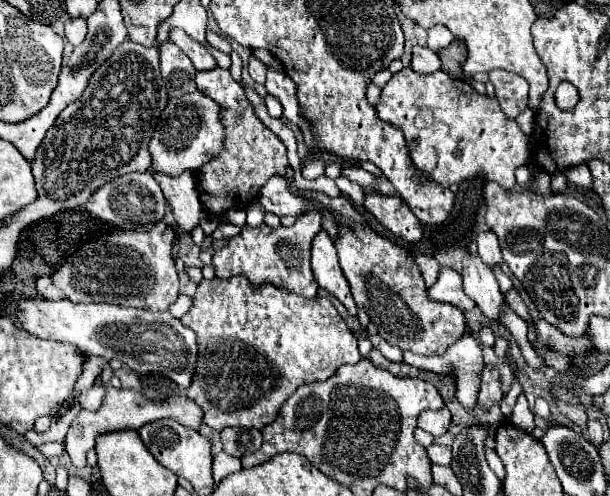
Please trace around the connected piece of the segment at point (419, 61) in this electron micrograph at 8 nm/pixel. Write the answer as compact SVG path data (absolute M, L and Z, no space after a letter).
M413 46L411 70L417 74L433 74L441 70L441 60L437 52L427 46Z

